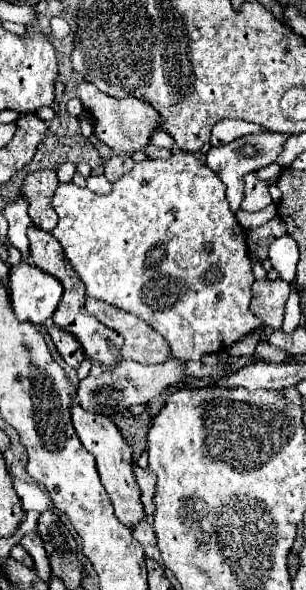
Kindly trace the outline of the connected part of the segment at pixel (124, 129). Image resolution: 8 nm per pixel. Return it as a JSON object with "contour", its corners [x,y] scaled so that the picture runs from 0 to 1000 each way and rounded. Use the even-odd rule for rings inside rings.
{"contour":[[[261,137],[248,141],[248,161],[268,171],[275,185],[307,202],[307,229],[346,242],[379,259],[438,259],[464,256],[484,242],[484,236],[523,222],[523,195],[510,195],[510,185],[490,175],[471,175],[458,168],[366,168],[359,161],[327,158],[301,141]]]}

